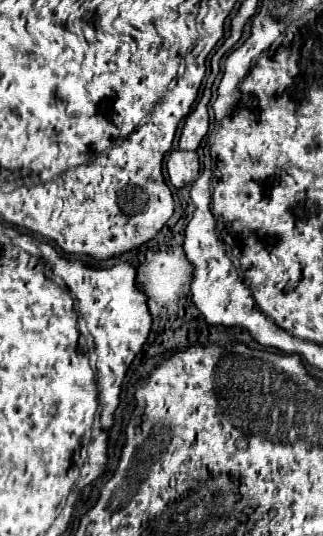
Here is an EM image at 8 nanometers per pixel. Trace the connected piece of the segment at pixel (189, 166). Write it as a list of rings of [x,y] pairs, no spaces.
[[[173,149],[167,159],[167,173],[175,187],[185,187],[199,177],[199,155],[195,151]]]

